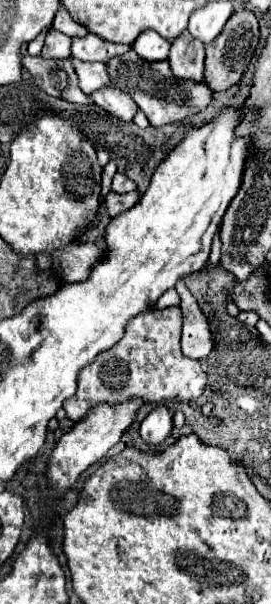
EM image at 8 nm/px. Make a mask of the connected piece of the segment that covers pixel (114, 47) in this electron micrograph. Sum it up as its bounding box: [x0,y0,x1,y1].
[70,33,130,63]

